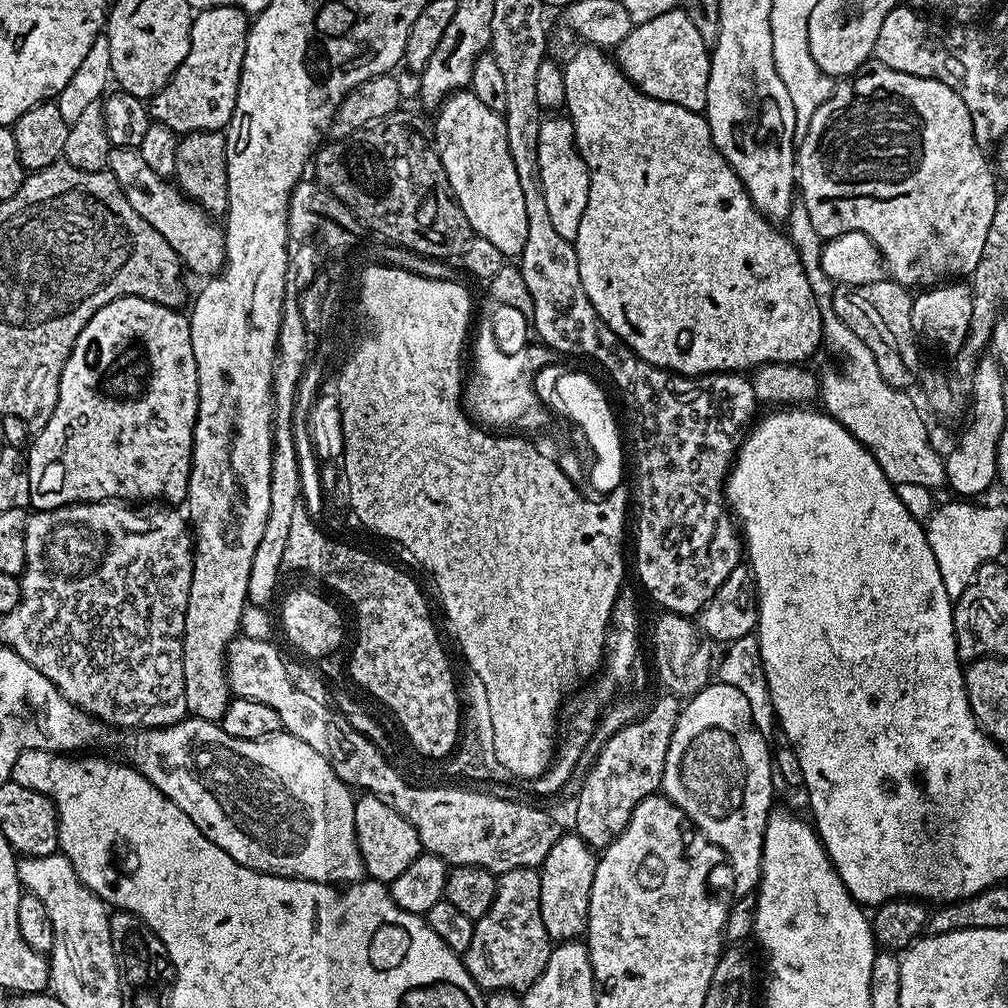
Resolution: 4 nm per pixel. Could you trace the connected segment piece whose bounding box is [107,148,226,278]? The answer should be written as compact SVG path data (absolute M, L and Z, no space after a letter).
M118 148L109 152L107 171L111 172L113 178L122 186L130 206L134 206L134 210L138 210L138 214L142 214L142 218L146 218L146 222L150 222L150 226L154 226L154 230L158 230L158 234L162 234L162 238L170 242L170 246L189 273L197 272L198 275L204 276L203 278L211 278L219 273L226 259L226 232L221 225L219 228L215 224L217 221L209 213L185 196L175 183L150 170L146 158L142 158L137 149Z

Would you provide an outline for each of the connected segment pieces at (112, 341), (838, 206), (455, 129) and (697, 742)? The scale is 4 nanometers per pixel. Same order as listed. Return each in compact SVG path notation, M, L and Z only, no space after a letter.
M119 296L119 297L118 297L118 299L116 299L116 300L115 300L115 301L114 301L114 302L110 302L110 303L109 303L109 304L107 304L107 305L106 305L106 306L102 306L102 310L98 310L98 314L94 314L94 318L90 318L90 322L86 322L86 326L85 326L85 327L84 327L84 329L83 329L83 330L82 330L82 334L78 334L78 338L77 338L77 339L76 339L76 341L75 341L75 342L74 342L74 346L73 346L73 347L72 347L72 353L71 353L71 354L70 354L70 358L69 358L69 359L68 359L68 361L67 361L67 362L66 362L66 366L65 366L65 367L64 367L64 369L63 369L63 370L62 370L62 378L61 378L61 379L60 379L60 393L59 393L59 394L58 394L58 406L54 406L54 414L53 414L53 415L52 415L52 417L51 417L51 418L50 418L50 422L46 422L46 426L45 426L45 427L44 427L44 428L43 428L43 429L42 429L42 431L41 431L41 432L38 432L38 433L35 433L35 436L34 436L34 439L33 439L33 440L36 440L36 441L34 441L34 442L33 442L33 444L32 444L32 449L31 449L31 448L30 448L30 447L29 447L29 448L28 448L28 449L27 449L27 452L26 452L26 455L27 455L27 458L28 458L28 469L29 469L29 470L30 470L30 505L31 505L31 507L32 507L32 508L33 508L33 509L36 509L36 510L39 510L39 511L41 511L41 512L45 512L45 511L46 511L46 510L50 510L50 509L51 509L51 508L64 508L64 507L65 507L65 506L66 506L66 505L68 505L68 504L94 504L94 503L97 503L97 502L99 502L99 501L102 501L102 500L115 500L115 501L117 501L117 502L140 502L140 501L136 501L136 500L164 500L164 501L160 501L160 502L167 502L167 503L168 503L168 504L169 504L169 505L172 505L172 506L180 506L180 505L183 505L183 504L184 504L184 503L185 503L185 501L187 501L187 499L188 499L188 483L189 483L189 482L190 482L190 474L191 474L191 473L192 473L192 443L193 443L193 442L194 442L194 430L195 430L195 429L196 429L196 415L197 415L197 414L198 414L198 402L199 402L199 401L200 401L200 391L199 391L199 390L198 390L198 370L197 370L197 369L196 369L196 345L195 345L195 344L193 344L193 342L192 342L192 339L191 339L191 338L190 338L190 330L191 330L191 329L192 329L192 325L191 325L191 323L190 323L190 320L189 320L189 317L187 317L187 318L186 318L186 317L184 317L184 316L183 316L183 315L184 315L184 314L185 314L185 313L184 313L184 312L183 312L183 311L180 311L180 310L177 310L177 309L174 309L174 308L167 308L167 307L166 307L166 306L162 306L162 305L161 305L161 304L155 304L155 303L154 303L154 302L150 302L150 301L149 301L149 300L147 300L147 299L146 299L146 298L138 298L138 297L137 297L137 296Z
M876 62L841 79L833 87L832 97L822 102L822 106L818 106L818 114L814 114L814 119L810 121L810 130L806 130L806 138L799 141L796 150L798 196L810 214L810 223L814 225L814 230L818 230L822 238L841 236L847 232L866 234L883 254L887 271L896 283L905 286L913 286L912 284L936 286L949 278L964 278L972 273L986 254L987 248L984 247L990 244L990 237L993 235L990 222L994 222L998 180L994 175L994 168L989 157L987 160L980 151L982 148L974 134L970 110L966 102L962 102L959 94L950 90L950 86L946 86L940 80L918 78L914 74L902 74L898 70L890 70L890 66Z
M461 90L448 97L443 104L440 105L438 111L435 113L436 126L434 122L434 132L437 137L444 139L444 145L439 145L438 151L440 154L440 161L446 170L446 178L448 179L448 186L452 190L453 197L466 218L469 220L469 226L472 227L473 233L476 236L490 241L494 246L501 251L505 258L519 257L520 251L526 246L526 232L528 226L528 219L526 218L526 198L522 196L522 182L518 178L518 170L514 166L514 158L510 154L510 146L506 138L506 126L504 125L504 117L499 112L490 110L490 106L486 106L486 102L482 102L471 90Z
M709 682L681 707L660 779L662 794L688 815L706 839L720 847L723 859L732 867L732 884L736 887L737 897L755 893L760 886L764 835L768 816L774 811L772 776L774 780L774 756L769 741L754 726L750 702L746 702L734 686Z

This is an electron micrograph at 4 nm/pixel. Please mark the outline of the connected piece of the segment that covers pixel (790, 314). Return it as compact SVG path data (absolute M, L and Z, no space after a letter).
M577 47L567 60L568 65L562 68L566 78L566 116L576 130L576 145L586 162L590 178L586 214L582 214L582 226L578 226L578 238L574 242L578 254L578 274L582 274L582 286L594 310L604 319L606 326L614 330L617 341L627 344L646 362L685 378L726 372L744 374L763 364L799 365L807 362L822 347L824 332L819 303L808 271L800 261L800 251L792 243L790 235L783 231L780 233L776 229L779 227L754 206L744 183L714 142L708 117L677 104L650 98L629 82L620 65L603 48Z

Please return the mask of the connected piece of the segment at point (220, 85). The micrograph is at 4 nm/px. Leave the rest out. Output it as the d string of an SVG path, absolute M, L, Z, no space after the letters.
M214 6L201 8L195 13L192 29L190 30L190 50L186 58L182 58L182 66L174 70L168 84L161 92L156 93L150 100L150 116L155 123L164 124L172 131L224 130L232 123L232 115L236 112L236 99L242 66L246 58L246 42L250 31L249 13L234 6Z

